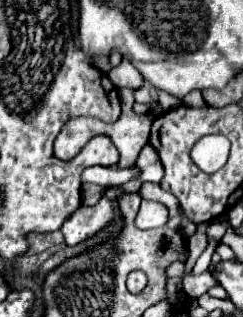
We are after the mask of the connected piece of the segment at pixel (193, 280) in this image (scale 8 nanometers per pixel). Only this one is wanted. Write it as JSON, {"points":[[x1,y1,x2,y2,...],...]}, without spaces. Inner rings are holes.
{"points":[[188,272,186,276,184,276,184,286,182,286,182,290,186,290,186,294,190,296,190,298,198,298,198,296,202,296,202,294,206,294,210,288,214,288,214,286,220,286,214,278,210,278,210,274,208,272,204,272,204,274,200,274,200,276,194,276,192,272]]}

